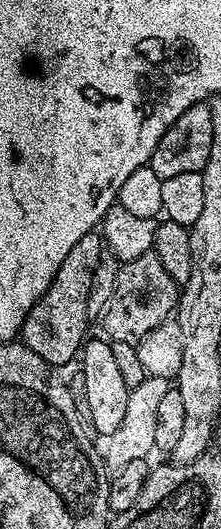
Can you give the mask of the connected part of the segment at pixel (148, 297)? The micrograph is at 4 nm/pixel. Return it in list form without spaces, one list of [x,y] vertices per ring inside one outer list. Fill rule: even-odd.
[[[154,253],[137,256],[137,260],[129,260],[120,265],[117,280],[113,284],[113,296],[109,296],[101,321],[102,333],[111,342],[130,342],[138,344],[153,328],[168,321],[177,310],[177,287],[165,272],[161,260]]]

